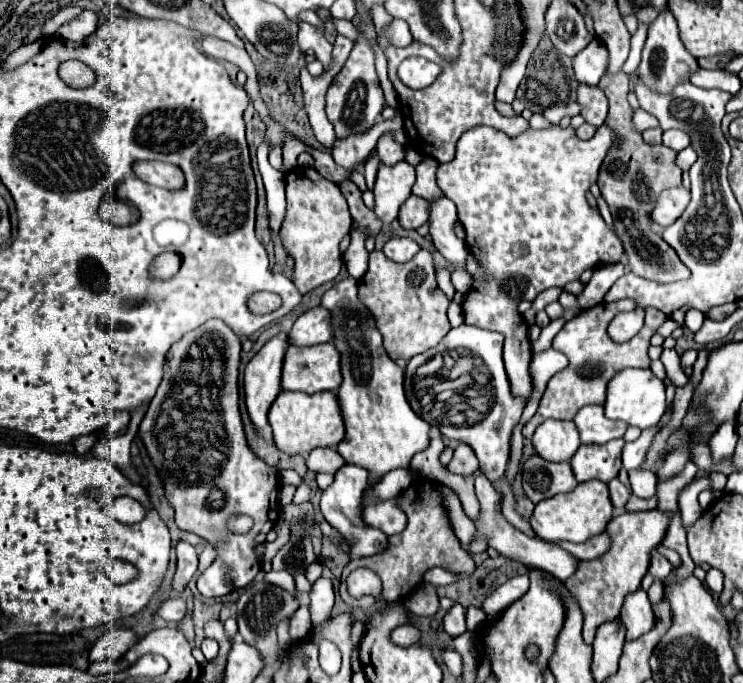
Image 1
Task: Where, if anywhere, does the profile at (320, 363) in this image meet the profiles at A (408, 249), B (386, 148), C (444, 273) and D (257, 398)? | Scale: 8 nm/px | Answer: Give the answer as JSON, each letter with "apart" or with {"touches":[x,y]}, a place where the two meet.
{"A":"apart","B":"apart","C":"apart","D":{"touches":[281,368]}}

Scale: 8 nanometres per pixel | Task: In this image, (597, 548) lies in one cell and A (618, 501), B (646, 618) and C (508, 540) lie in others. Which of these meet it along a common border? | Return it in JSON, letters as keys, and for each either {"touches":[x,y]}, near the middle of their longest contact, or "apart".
{"A":"apart","B":"apart","C":{"touches":[569,552]}}

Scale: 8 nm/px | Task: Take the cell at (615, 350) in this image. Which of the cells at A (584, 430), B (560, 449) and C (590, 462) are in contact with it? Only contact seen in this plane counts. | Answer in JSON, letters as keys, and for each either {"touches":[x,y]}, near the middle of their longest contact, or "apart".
{"A":{"touches":[585,406]},"B":{"touches":[545,420]},"C":"apart"}

